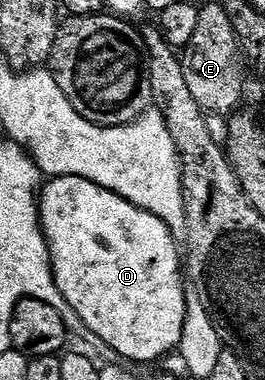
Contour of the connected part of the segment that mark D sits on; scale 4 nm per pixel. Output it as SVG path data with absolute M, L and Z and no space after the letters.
M57 175L48 178L42 184L39 196L39 220L43 223L43 235L51 250L51 268L55 274L57 289L61 289L65 301L75 310L79 322L84 328L87 326L105 346L112 347L121 358L132 359L135 363L151 363L154 359L159 359L162 355L167 355L170 351L174 352L178 348L185 329L189 291L185 286L185 267L181 262L181 247L180 244L179 247L175 244L176 232L168 229L165 221L161 221L161 217L153 217L153 213L140 207L134 207L129 201L125 201L125 197L121 197L93 181L85 181L85 177Z

